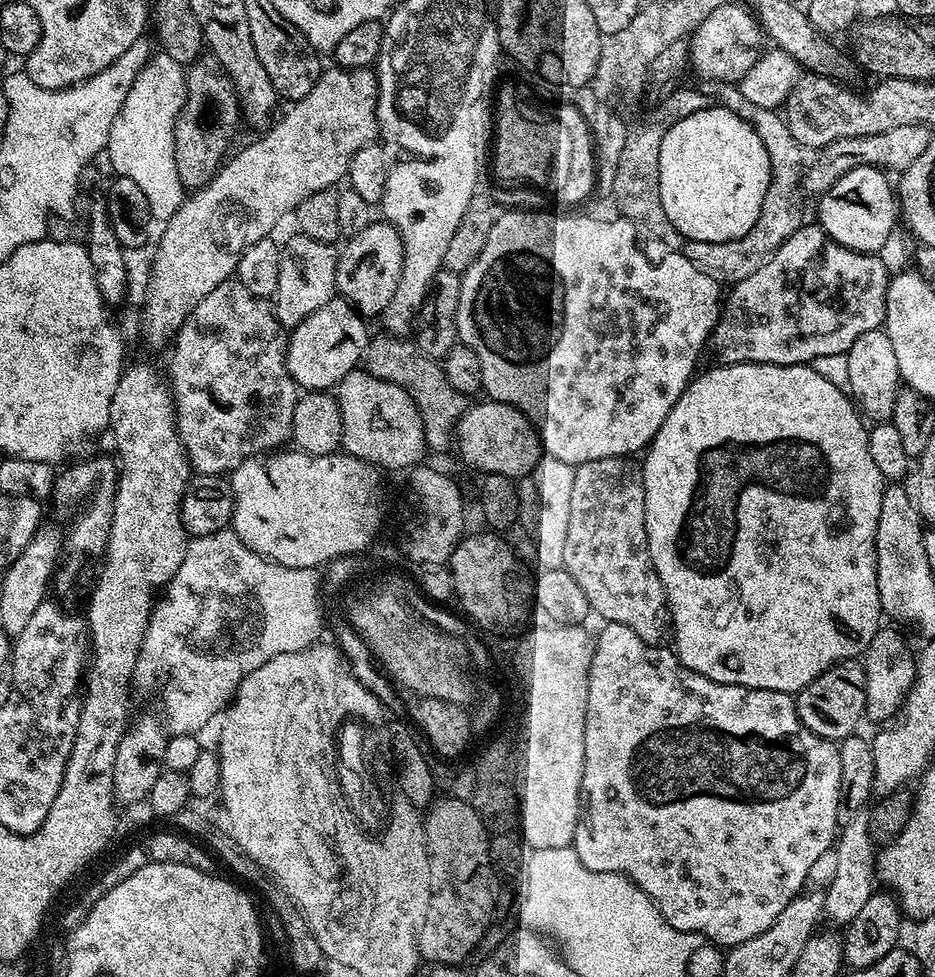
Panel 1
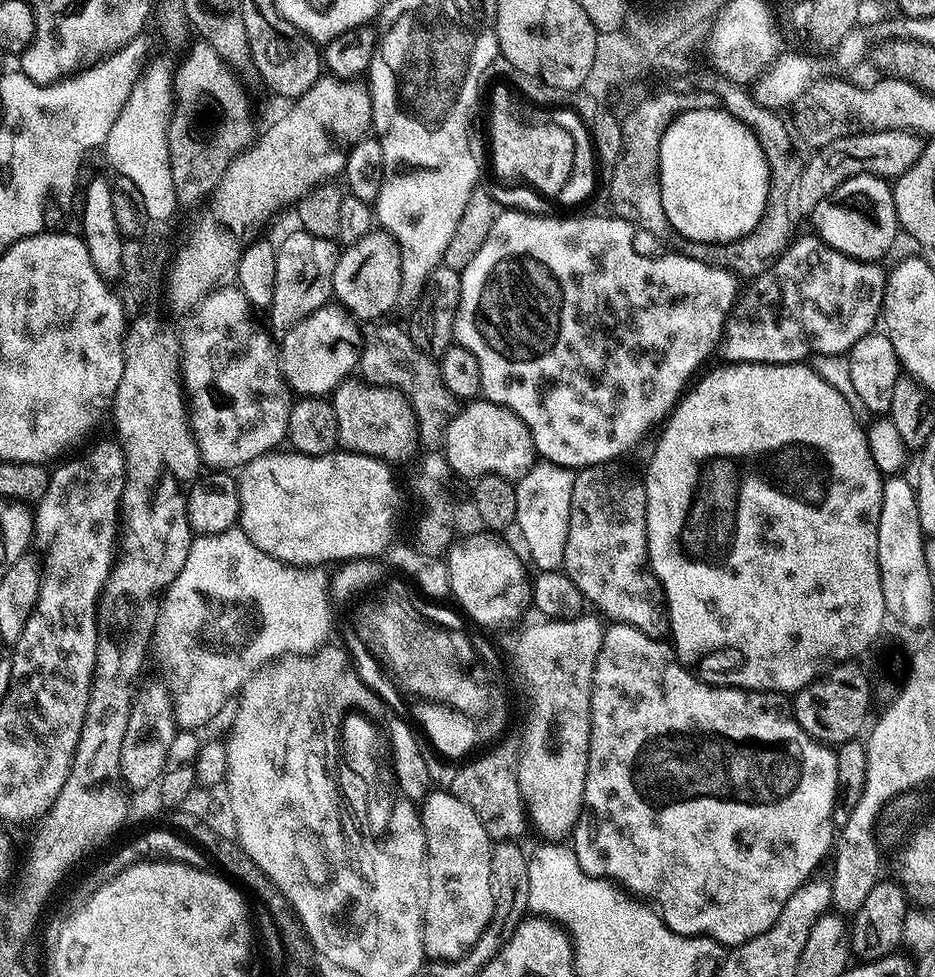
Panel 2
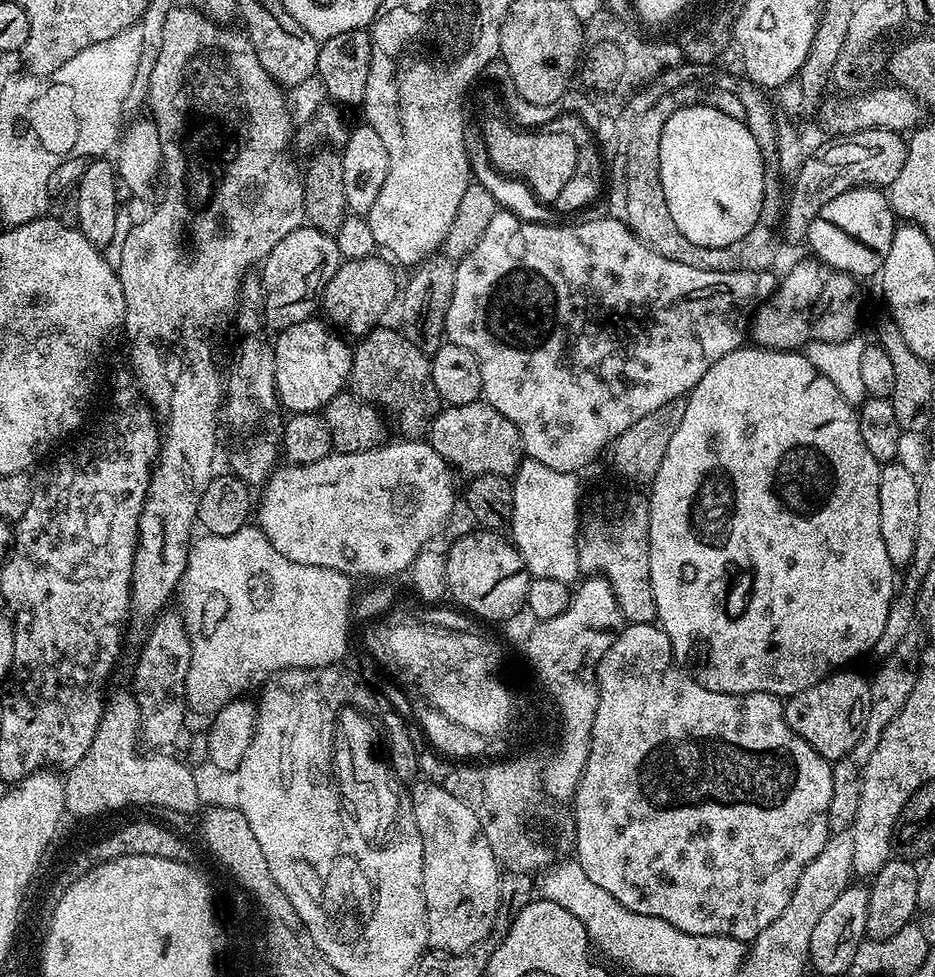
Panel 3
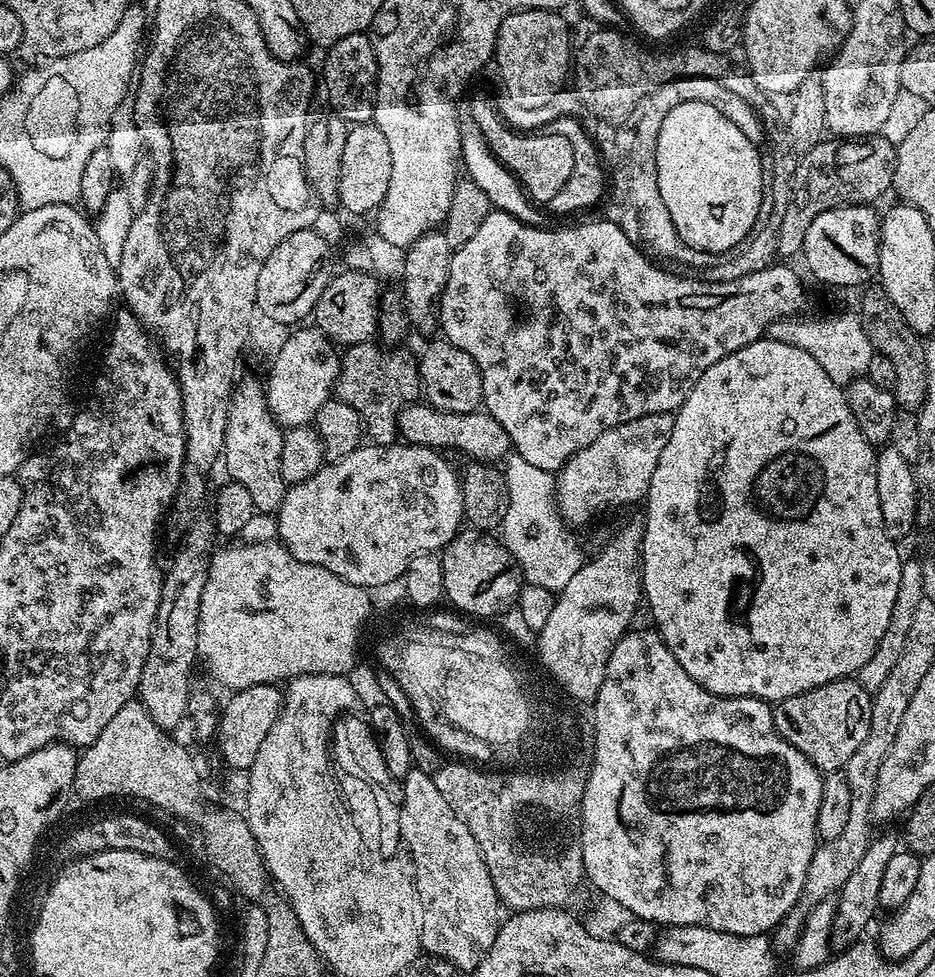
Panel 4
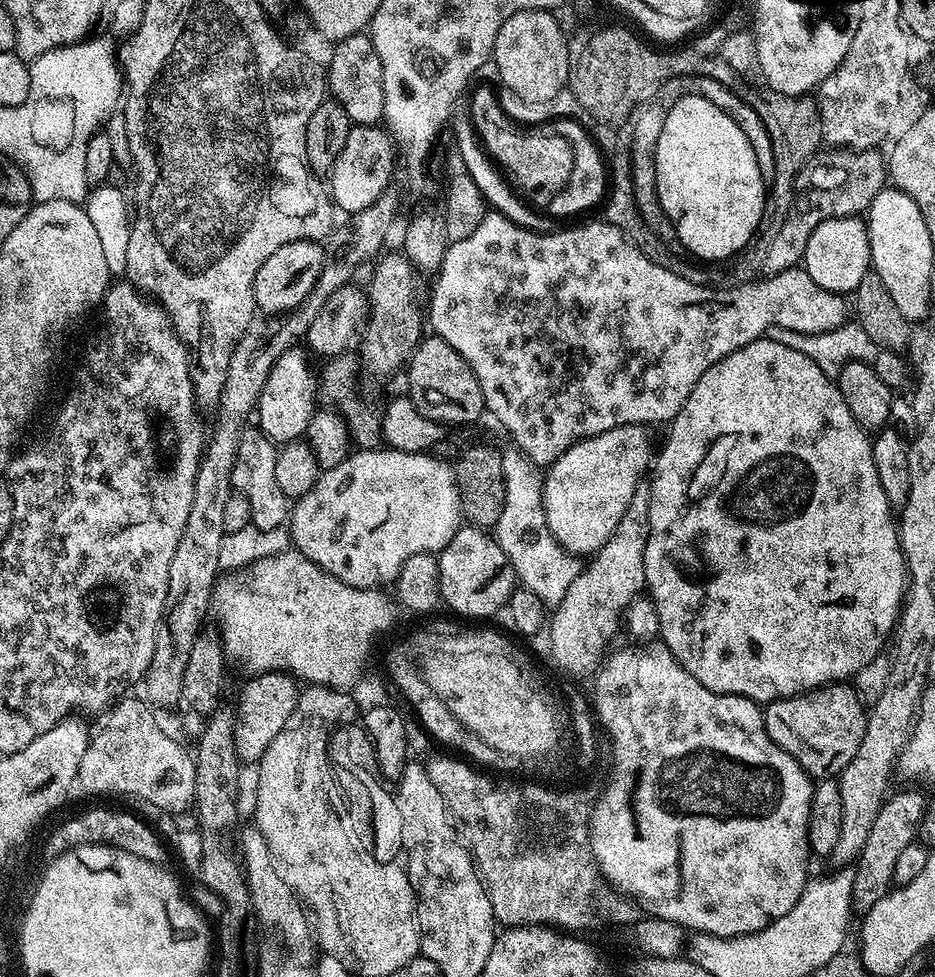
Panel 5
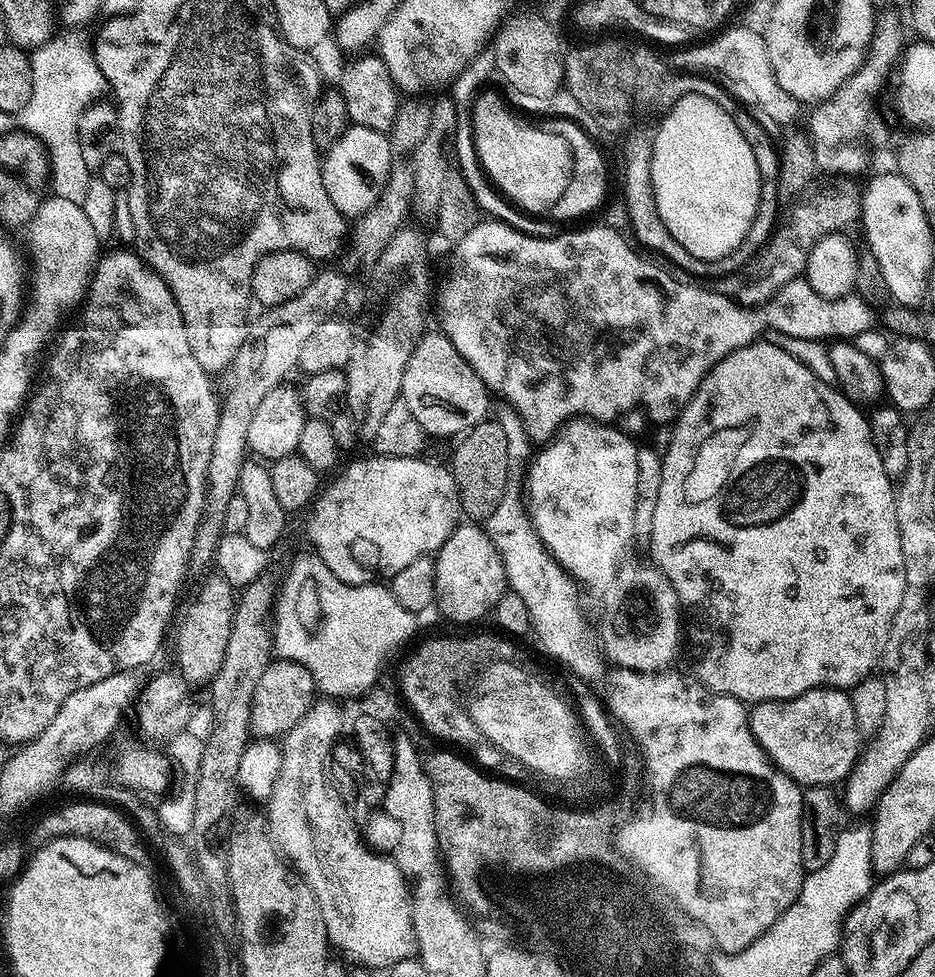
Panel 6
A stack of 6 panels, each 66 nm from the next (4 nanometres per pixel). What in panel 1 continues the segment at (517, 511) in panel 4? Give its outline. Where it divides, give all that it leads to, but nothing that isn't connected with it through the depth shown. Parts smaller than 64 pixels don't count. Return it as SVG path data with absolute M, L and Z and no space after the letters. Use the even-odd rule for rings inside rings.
M545 455L519 485L520 515L532 531L532 544L541 569L564 567L566 529L570 527L570 486L574 486L575 473L573 465Z

